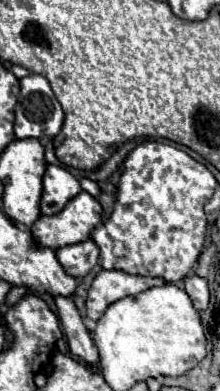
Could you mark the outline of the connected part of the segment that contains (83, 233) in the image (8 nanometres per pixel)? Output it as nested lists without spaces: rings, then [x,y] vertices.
[[[82,191],[72,197],[60,213],[50,217],[40,215],[30,231],[38,247],[60,249],[86,241],[90,237],[90,231],[102,221],[100,215],[102,207],[98,205],[98,201],[90,193]]]

